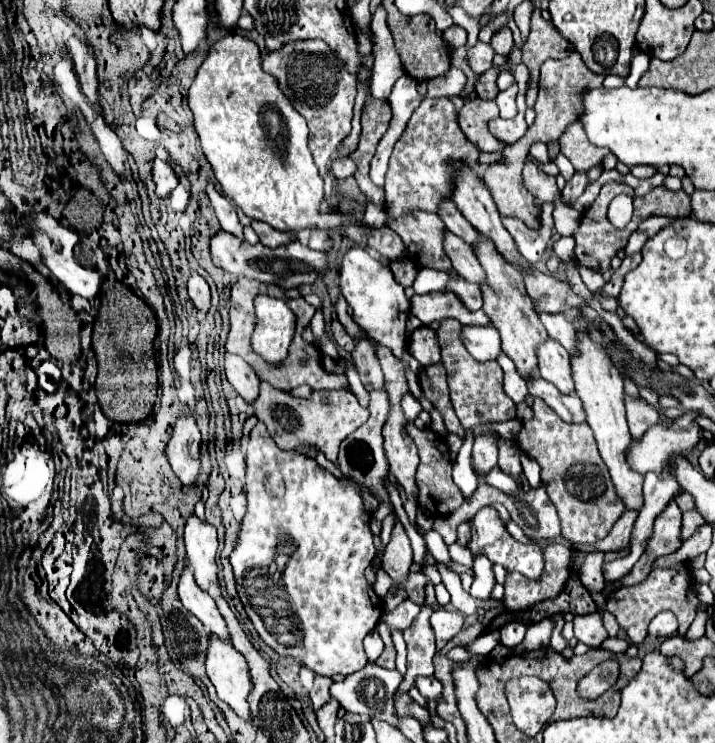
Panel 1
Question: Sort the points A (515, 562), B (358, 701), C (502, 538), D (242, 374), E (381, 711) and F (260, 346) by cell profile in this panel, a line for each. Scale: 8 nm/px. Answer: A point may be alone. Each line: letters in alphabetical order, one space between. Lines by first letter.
A C
B E
D
F

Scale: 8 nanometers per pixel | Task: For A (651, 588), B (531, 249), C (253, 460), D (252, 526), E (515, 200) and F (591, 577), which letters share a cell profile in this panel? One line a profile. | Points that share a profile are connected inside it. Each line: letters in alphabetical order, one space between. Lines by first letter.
A
B
C D
E
F

